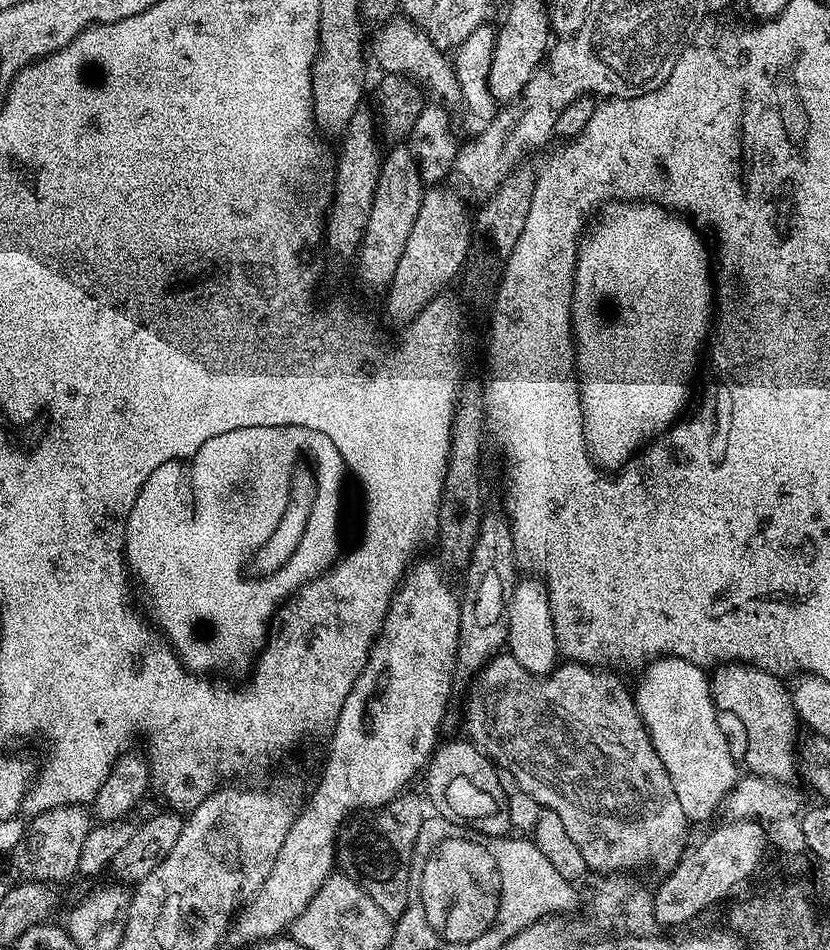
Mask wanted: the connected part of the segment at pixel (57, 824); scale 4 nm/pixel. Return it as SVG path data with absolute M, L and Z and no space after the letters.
M64 805L48 812L39 812L29 825L29 834L22 842L20 866L29 881L59 884L79 871L82 846L92 829L91 817L81 805Z

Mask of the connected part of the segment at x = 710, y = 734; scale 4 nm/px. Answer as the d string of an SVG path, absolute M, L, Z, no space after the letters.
M661 656L651 661L639 676L640 681L637 682L636 688L634 684L636 709L648 728L648 733L652 735L652 745L658 758L662 758L662 766L666 766L666 774L670 774L670 782L674 782L678 802L682 802L682 810L690 822L708 820L715 812L721 811L724 800L738 779L738 760L737 757L736 760L732 757L728 736L720 729L721 717L715 702L712 701L709 673L694 662L686 662L677 656Z

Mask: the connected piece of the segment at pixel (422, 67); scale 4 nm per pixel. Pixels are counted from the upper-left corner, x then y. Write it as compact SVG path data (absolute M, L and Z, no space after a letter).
M390 24L385 27L385 30L379 34L378 38L370 42L370 54L372 54L377 64L383 69L382 72L387 75L403 75L417 78L420 76L419 83L431 98L434 97L442 100L443 105L451 106L450 104L461 105L461 86L458 82L453 61L443 58L445 56L428 35L420 28L413 24L405 24L406 26L394 26Z

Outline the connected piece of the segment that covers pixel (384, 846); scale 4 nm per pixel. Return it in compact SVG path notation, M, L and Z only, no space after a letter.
M401 794L383 808L377 808L371 814L360 814L349 819L344 825L336 845L336 863L339 871L349 876L354 883L372 899L374 906L387 916L399 918L408 908L408 880L412 876L412 855L418 838L418 830L422 830L422 822L426 819L426 811L416 796Z

